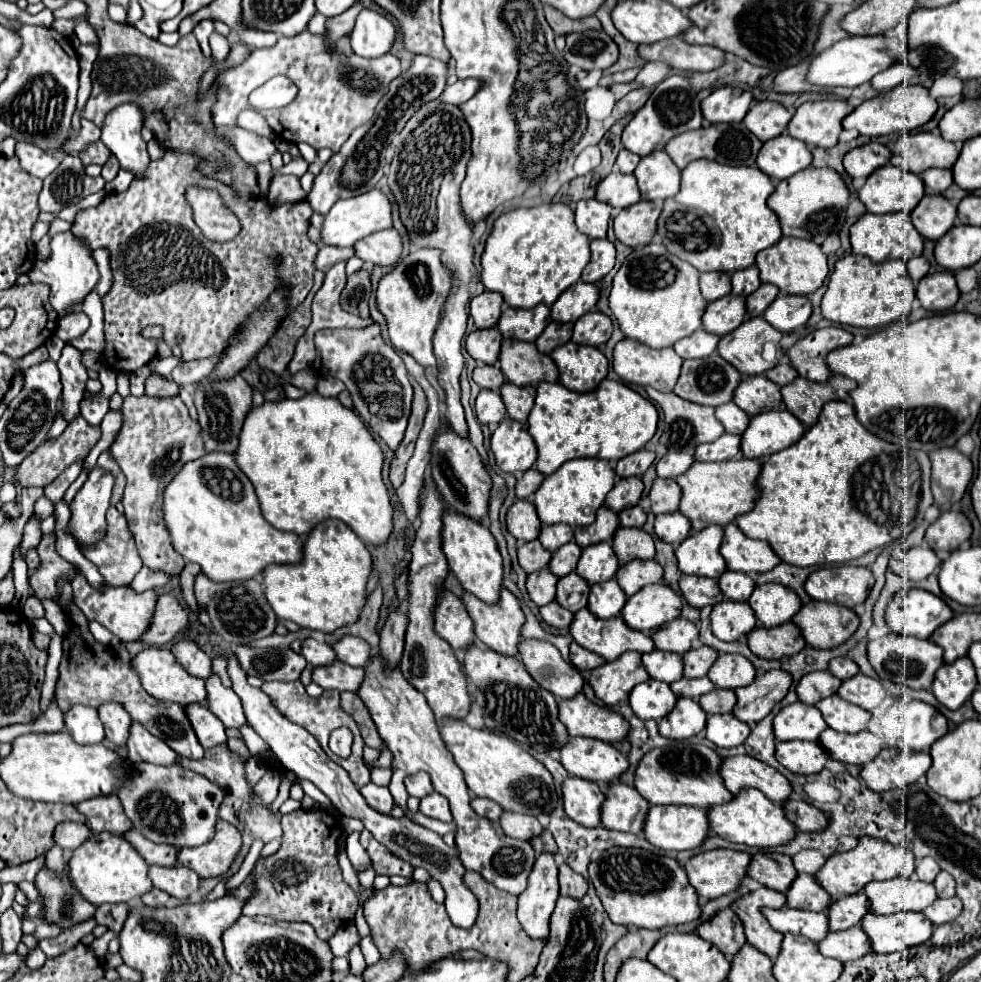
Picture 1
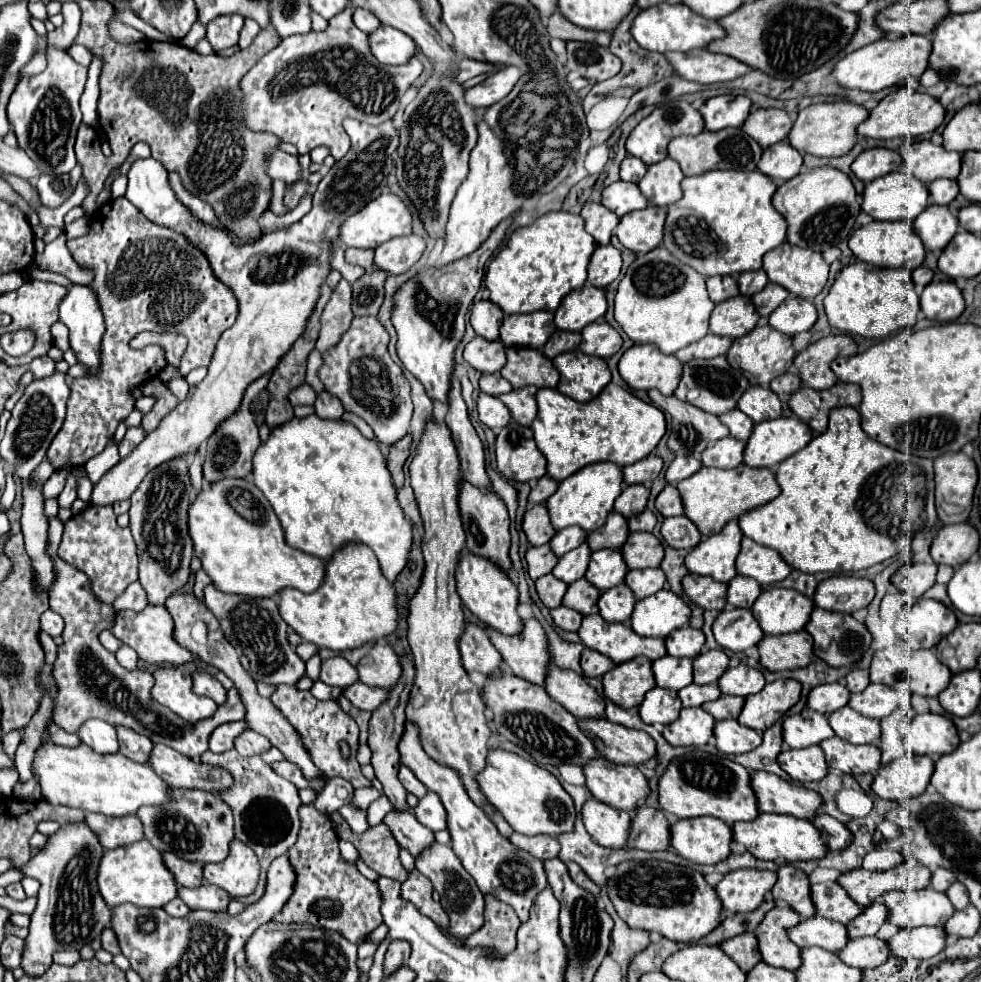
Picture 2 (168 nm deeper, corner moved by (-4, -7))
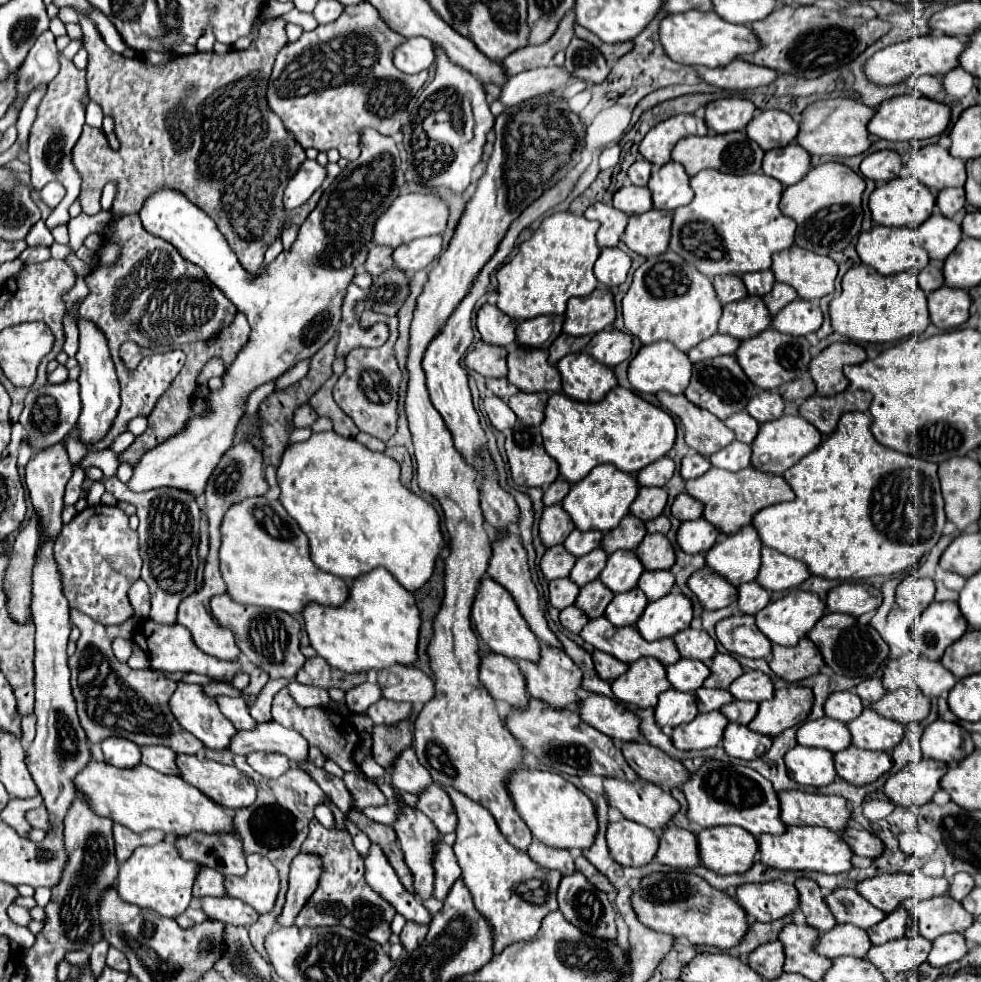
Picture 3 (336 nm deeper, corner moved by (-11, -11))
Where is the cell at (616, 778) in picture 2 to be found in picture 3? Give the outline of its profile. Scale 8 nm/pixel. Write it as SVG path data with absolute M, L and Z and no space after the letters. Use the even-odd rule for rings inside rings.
M604 779L604 795L608 805L618 809L626 819L638 821L654 831L662 831L678 811L678 801L660 785L648 781Z

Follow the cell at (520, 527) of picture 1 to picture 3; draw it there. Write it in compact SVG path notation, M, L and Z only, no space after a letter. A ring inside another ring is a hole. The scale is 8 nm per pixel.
M560 505L544 507L538 531L540 531L540 539L546 547L560 545L570 535L572 529L574 529L574 523Z

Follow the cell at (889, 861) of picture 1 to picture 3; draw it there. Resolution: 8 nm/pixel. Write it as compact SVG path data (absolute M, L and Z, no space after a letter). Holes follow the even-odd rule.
M896 873L896 875L876 875L864 879L856 885L856 891L874 907L884 913L892 913L908 897L930 899L944 895L948 881L944 877L926 877L924 873Z

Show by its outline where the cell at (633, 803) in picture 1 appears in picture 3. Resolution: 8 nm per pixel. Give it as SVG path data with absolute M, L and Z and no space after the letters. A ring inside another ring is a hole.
M666 825L654 859L658 863L670 865L674 869L696 867L700 863L696 837L688 829L682 829L676 825Z

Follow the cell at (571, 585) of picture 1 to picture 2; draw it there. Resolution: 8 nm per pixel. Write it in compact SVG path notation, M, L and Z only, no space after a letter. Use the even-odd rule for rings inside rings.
M577 579L575 583L569 585L563 605L579 611L581 615L595 615L599 595L601 595L601 591L597 587L593 587L587 579Z

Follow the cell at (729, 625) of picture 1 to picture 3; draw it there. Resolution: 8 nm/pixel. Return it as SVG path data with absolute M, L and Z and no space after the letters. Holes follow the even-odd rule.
M732 615L716 625L718 641L734 655L750 659L770 657L772 643L756 627L754 615Z

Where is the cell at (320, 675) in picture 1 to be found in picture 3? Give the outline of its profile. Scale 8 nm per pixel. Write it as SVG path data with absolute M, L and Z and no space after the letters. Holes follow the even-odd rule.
M384 699L370 705L366 715L376 723L376 725L396 725L402 719L408 719L412 715L412 705L408 703L396 703L390 699Z

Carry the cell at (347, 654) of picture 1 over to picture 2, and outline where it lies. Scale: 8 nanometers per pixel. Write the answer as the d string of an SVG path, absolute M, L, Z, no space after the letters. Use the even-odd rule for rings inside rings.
M377 643L371 653L357 665L357 671L361 683L369 687L393 689L403 673L403 667L397 653L389 645Z

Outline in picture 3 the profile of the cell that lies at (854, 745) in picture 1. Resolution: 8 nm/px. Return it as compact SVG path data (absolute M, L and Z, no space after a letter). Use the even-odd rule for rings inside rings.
M850 745L834 755L834 767L844 781L854 785L868 785L890 771L892 757L884 751L864 751Z

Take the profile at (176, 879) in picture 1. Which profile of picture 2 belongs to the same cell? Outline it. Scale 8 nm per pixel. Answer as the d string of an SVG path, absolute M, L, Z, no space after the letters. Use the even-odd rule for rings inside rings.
M201 885L195 889L179 887L179 897L191 907L191 909L205 909L205 911L227 911L227 905L231 901L229 893L215 887L215 885Z

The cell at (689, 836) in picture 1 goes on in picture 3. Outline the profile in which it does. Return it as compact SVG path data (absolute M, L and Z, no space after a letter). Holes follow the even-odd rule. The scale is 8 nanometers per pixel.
M708 827L696 839L702 865L718 875L748 871L758 851L756 837L740 827Z

